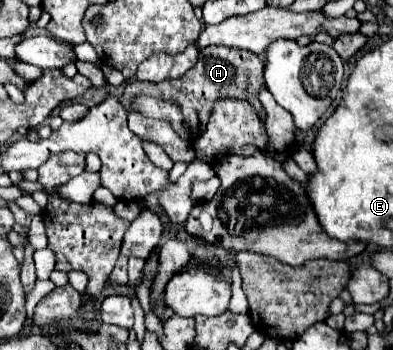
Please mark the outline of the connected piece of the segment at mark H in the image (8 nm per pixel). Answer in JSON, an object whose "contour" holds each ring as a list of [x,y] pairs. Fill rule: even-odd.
{"contour":[[[211,45],[207,49],[201,49],[197,65],[179,79],[161,81],[161,83],[141,83],[141,81],[127,83],[127,87],[121,95],[121,103],[127,111],[131,111],[132,101],[139,95],[159,97],[159,99],[165,99],[165,101],[175,101],[181,107],[181,113],[183,113],[183,127],[185,127],[187,135],[191,137],[191,141],[195,141],[199,135],[203,135],[203,131],[207,127],[207,121],[211,117],[209,113],[213,113],[217,101],[221,101],[225,97],[237,97],[237,99],[249,101],[249,105],[265,121],[265,107],[259,101],[259,91],[263,87],[265,87],[263,61],[255,53]]]}

